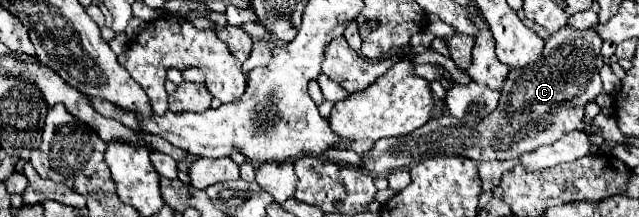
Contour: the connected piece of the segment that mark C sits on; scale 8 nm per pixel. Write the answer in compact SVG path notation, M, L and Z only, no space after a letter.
M562 27L558 29L548 41L542 51L542 57L534 63L528 65L526 69L512 69L506 77L506 83L502 85L502 97L498 103L498 109L490 113L490 117L482 119L480 123L466 123L458 121L452 115L440 115L430 119L422 129L416 129L414 133L406 137L394 137L394 139L382 139L376 141L374 149L370 155L364 157L364 169L374 173L374 175L384 175L396 169L412 169L418 163L422 163L426 157L434 155L456 155L456 157L468 157L474 163L486 163L486 161L504 161L504 159L516 159L522 153L530 153L530 149L536 149L540 145L554 143L562 135L570 131L582 131L580 123L580 109L588 103L594 101L602 93L602 81L600 81L600 69L604 65L602 55L600 55L602 39L598 37L596 29L572 29L572 27Z

